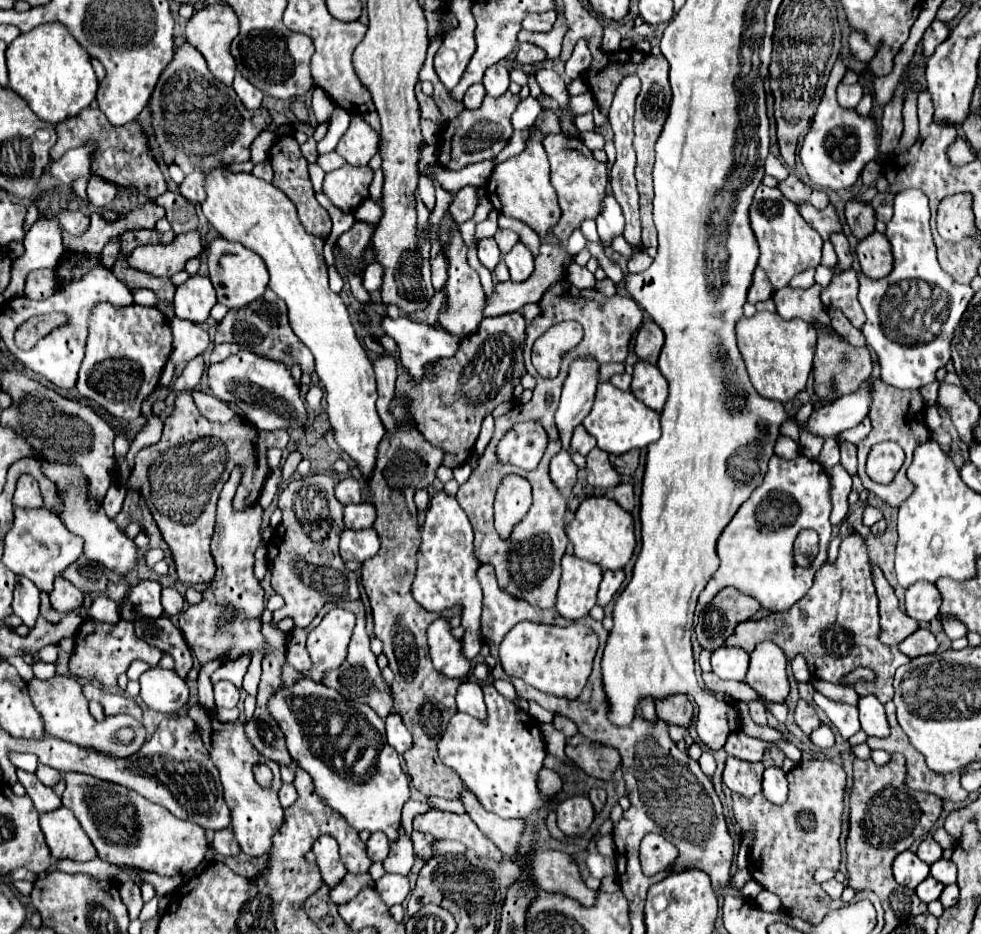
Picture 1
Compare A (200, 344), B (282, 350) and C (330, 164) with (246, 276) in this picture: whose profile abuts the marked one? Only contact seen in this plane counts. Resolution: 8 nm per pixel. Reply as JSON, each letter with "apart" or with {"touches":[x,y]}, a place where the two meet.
{"A":"apart","B":{"touches":[250,302]},"C":"apart"}

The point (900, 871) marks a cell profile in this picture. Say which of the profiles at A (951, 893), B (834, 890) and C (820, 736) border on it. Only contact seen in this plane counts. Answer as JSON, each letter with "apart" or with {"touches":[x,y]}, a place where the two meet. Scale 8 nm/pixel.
{"A":"apart","B":"apart","C":"apart"}

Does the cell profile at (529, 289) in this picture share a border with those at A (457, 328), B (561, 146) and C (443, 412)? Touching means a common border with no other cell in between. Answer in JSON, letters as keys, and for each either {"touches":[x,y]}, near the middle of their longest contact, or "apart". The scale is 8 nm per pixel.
{"A":{"touches":[484,306]},"B":{"touches":[556,238]},"C":{"touches":[502,314]}}

